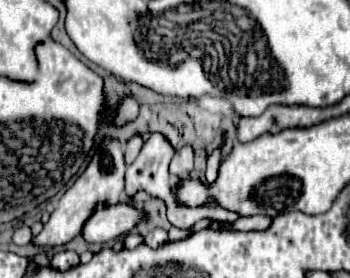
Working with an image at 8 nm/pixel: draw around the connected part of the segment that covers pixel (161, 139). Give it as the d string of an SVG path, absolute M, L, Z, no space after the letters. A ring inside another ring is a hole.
M151 134L139 156L129 164L125 174L125 192L133 196L139 190L145 190L151 196L157 196L171 204L171 176L169 162L175 154L175 148L163 134Z

